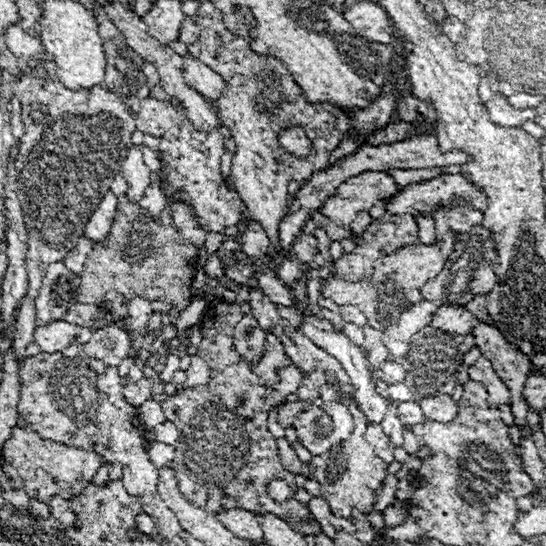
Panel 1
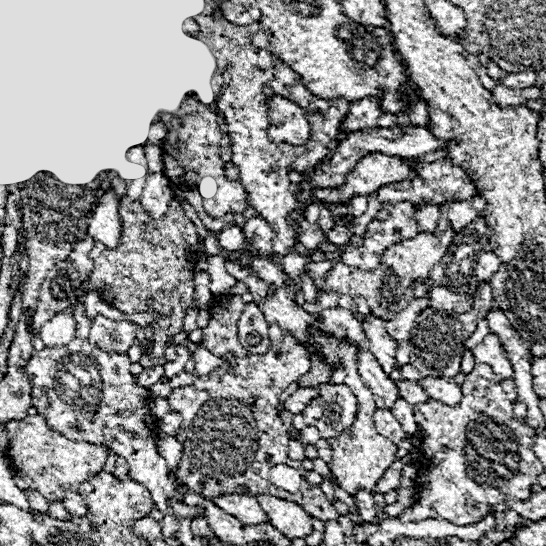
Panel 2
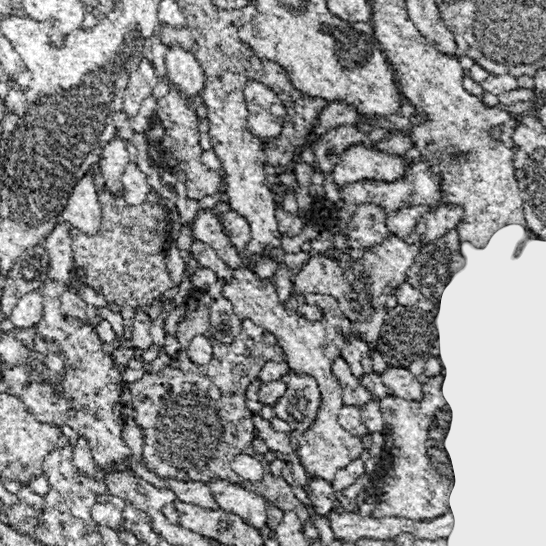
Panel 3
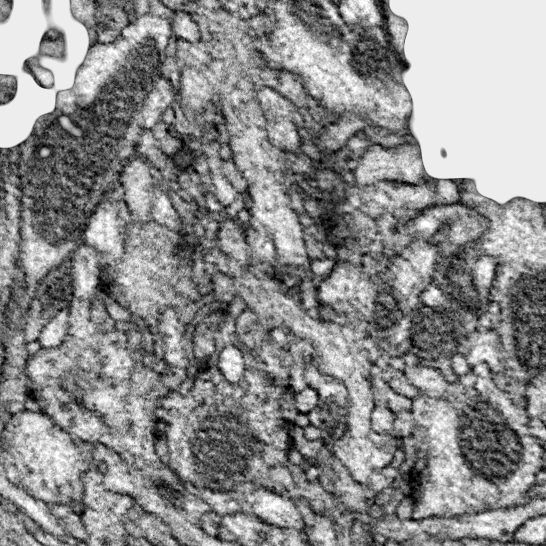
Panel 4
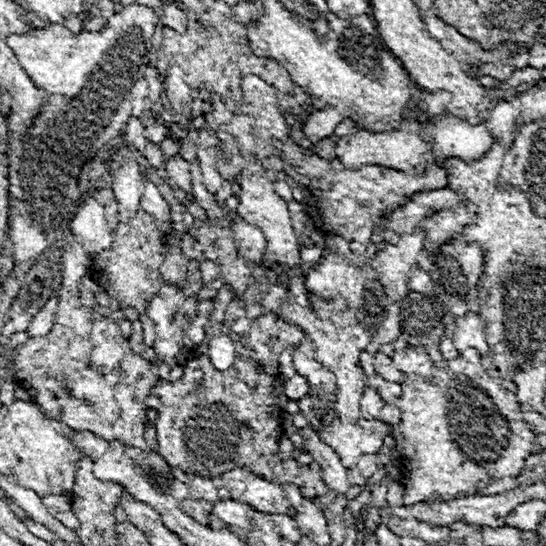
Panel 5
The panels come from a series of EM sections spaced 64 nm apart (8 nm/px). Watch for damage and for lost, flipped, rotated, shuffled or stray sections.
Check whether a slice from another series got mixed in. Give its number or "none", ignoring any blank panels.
none

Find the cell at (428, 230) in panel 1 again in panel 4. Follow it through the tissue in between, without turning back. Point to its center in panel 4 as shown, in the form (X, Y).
(427, 225)

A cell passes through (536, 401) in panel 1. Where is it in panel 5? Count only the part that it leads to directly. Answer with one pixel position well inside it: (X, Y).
(532, 385)

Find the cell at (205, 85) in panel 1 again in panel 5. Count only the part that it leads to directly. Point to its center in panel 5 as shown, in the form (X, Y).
(178, 93)

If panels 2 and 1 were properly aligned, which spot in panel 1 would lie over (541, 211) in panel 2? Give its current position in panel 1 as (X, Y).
(538, 231)

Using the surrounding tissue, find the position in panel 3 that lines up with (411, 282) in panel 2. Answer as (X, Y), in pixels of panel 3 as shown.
(385, 280)

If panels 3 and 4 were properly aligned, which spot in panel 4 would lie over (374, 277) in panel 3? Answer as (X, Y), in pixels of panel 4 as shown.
(400, 280)

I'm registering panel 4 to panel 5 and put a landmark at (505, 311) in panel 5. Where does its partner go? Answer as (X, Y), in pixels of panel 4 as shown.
(516, 326)

